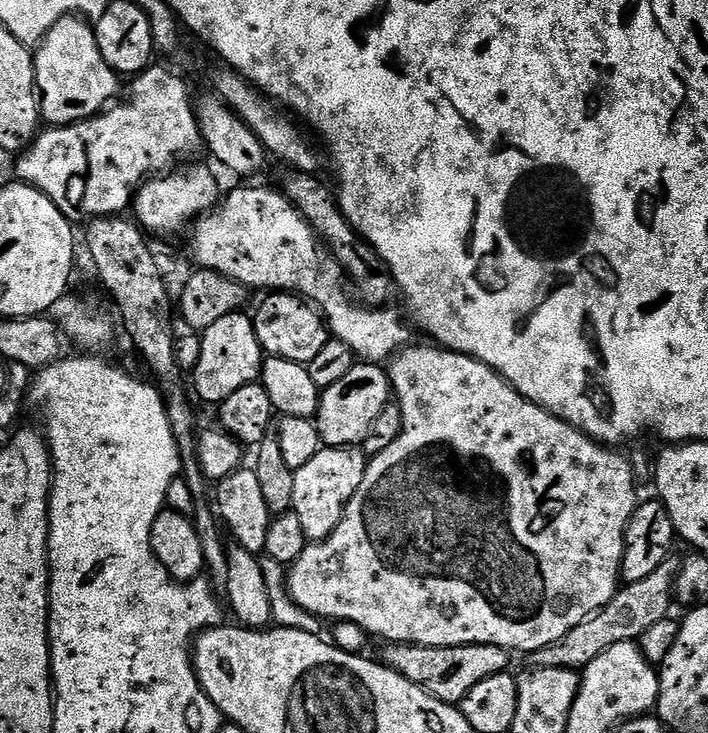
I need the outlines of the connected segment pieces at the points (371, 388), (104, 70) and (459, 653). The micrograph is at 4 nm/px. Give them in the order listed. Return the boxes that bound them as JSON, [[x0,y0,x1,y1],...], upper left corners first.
[[314,362,390,448],[34,17,121,126],[379,642,509,706]]

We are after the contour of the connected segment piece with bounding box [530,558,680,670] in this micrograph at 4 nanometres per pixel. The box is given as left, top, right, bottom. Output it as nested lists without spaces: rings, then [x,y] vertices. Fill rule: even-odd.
[[[670,558],[654,570],[654,574],[642,578],[642,582],[624,584],[615,594],[614,598],[595,616],[584,620],[566,638],[546,646],[542,650],[531,653],[532,668],[570,668],[582,670],[598,654],[606,654],[610,646],[618,646],[618,642],[639,641],[650,626],[658,626],[658,622],[669,619],[671,608],[674,608],[673,592],[676,586],[676,575],[680,569],[680,560]]]

